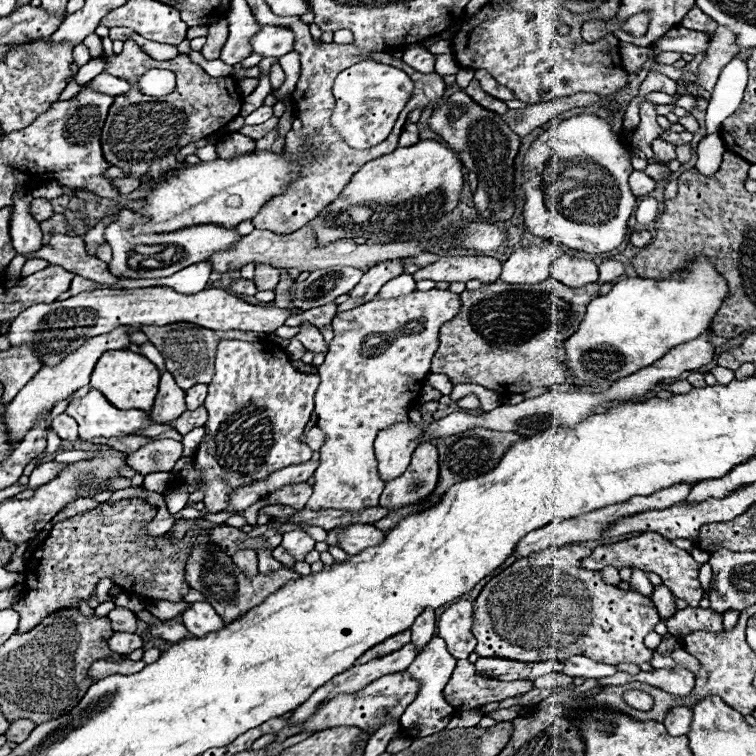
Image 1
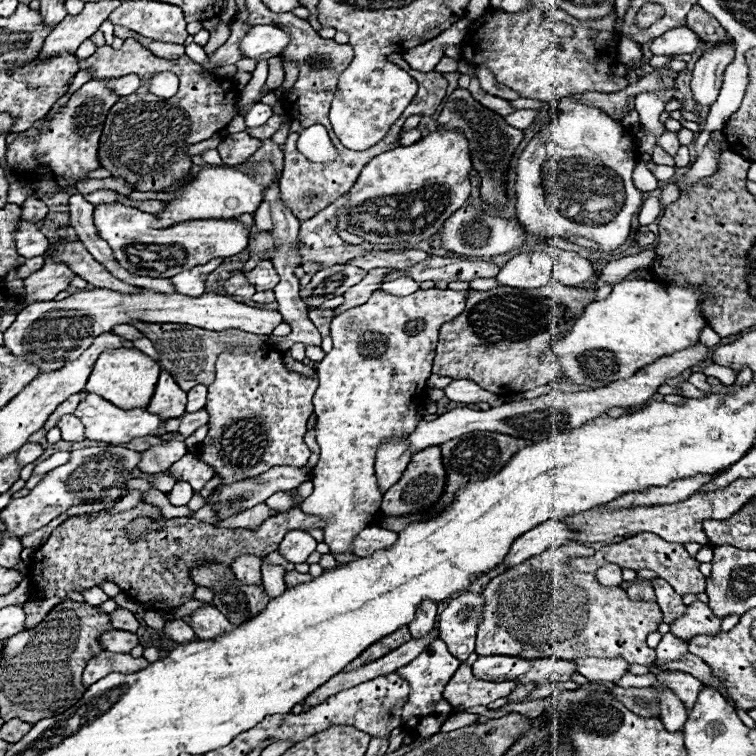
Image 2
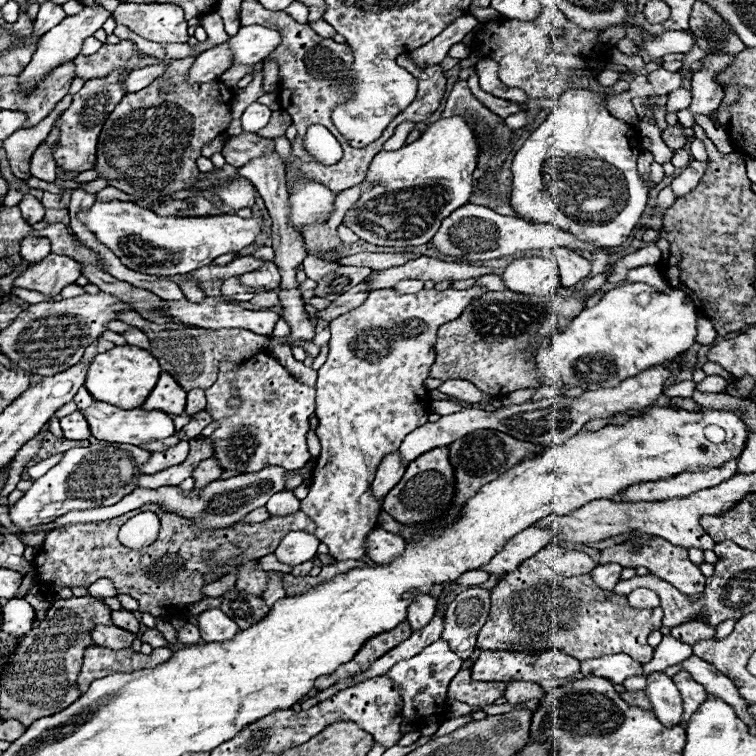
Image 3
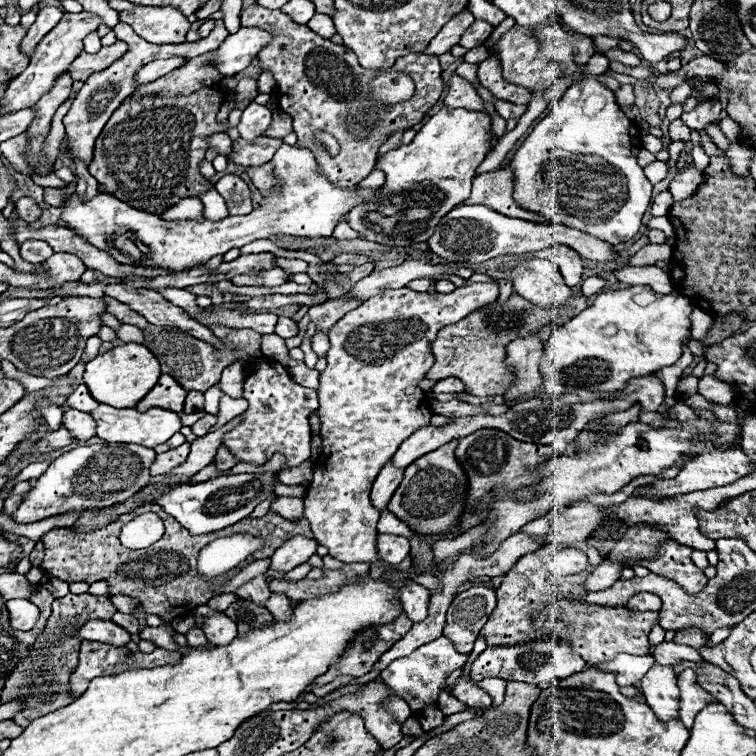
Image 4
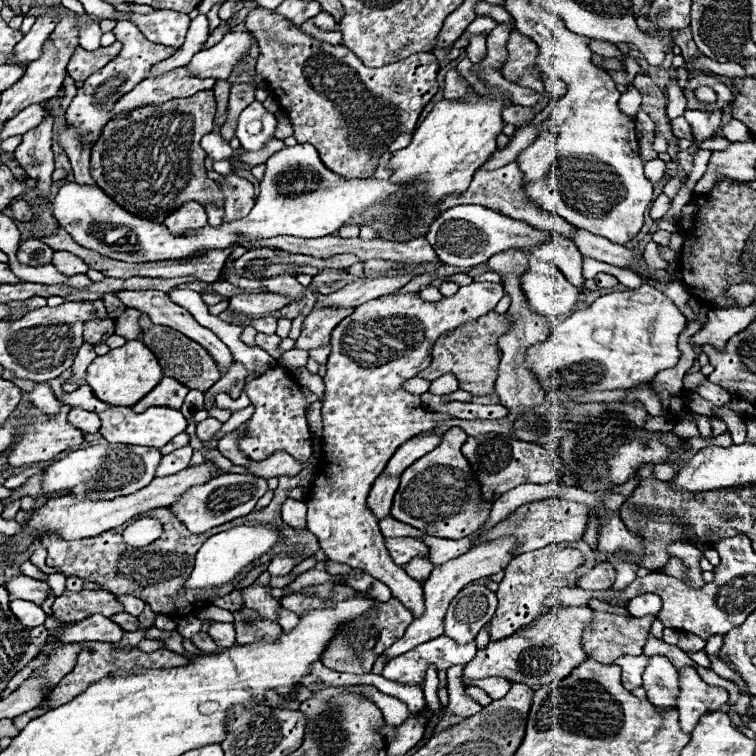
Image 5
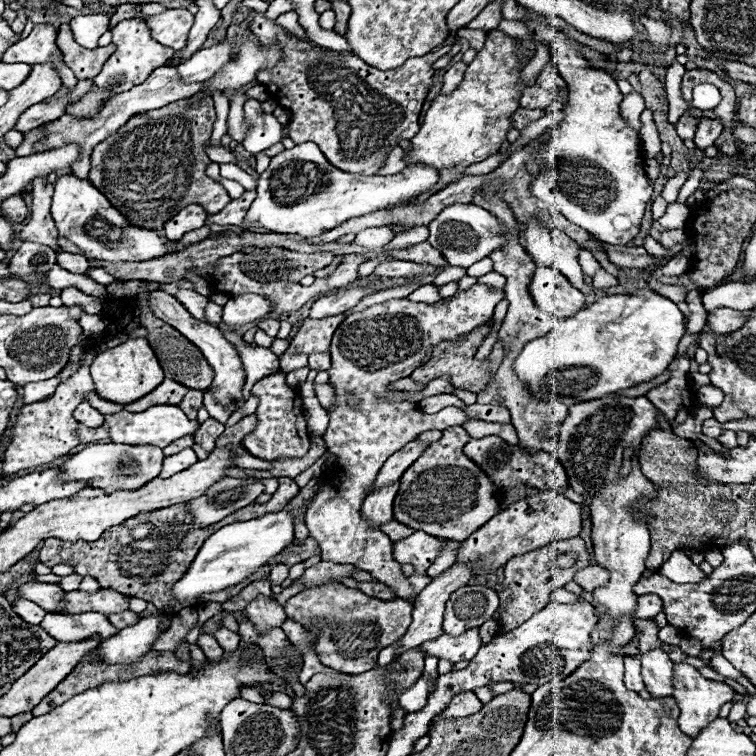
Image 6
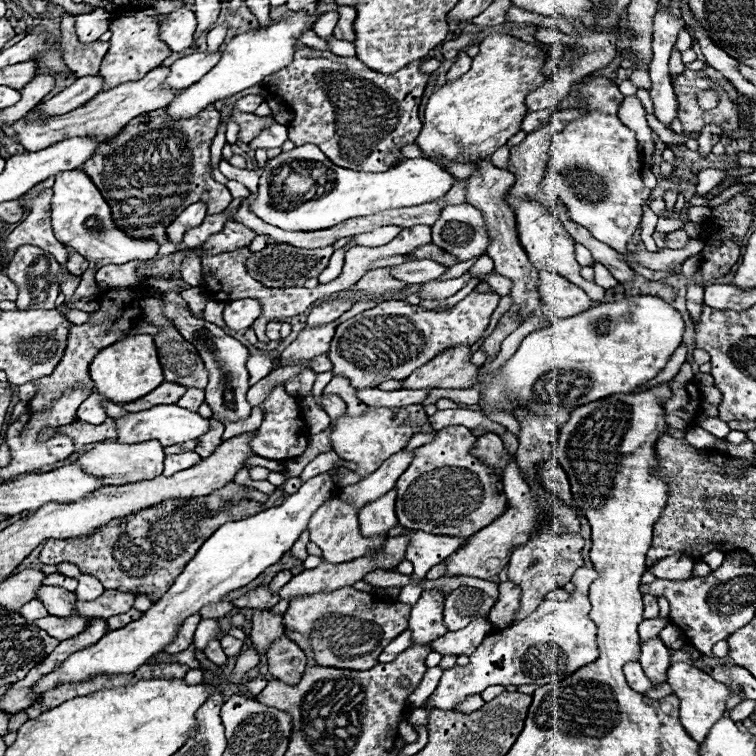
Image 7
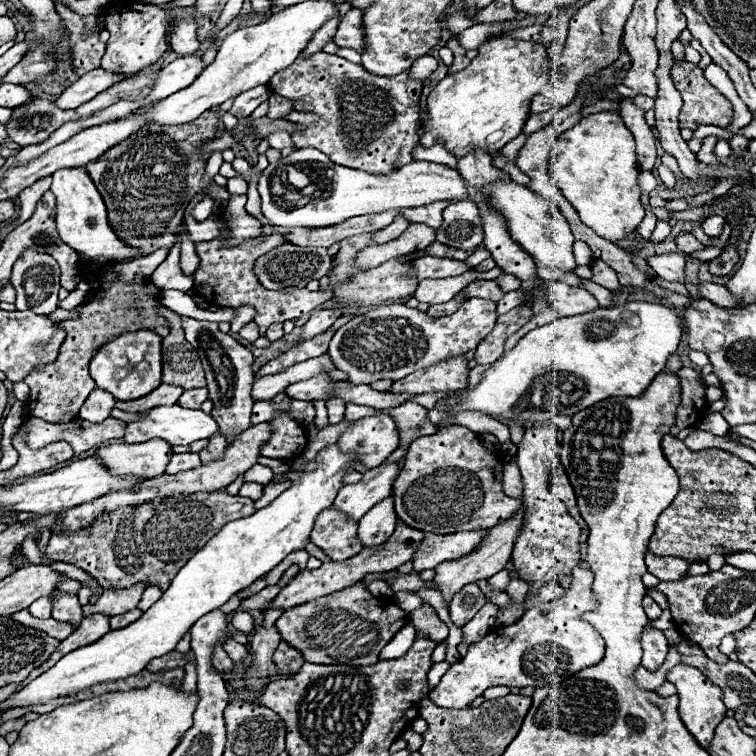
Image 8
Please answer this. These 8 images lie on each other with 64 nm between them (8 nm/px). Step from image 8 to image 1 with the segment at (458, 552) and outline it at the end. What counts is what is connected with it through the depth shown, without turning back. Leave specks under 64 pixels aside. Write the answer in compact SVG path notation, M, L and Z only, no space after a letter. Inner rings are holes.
M370 524L348 526L340 532L340 548L348 554L360 554L368 546L378 546L384 540L384 532Z

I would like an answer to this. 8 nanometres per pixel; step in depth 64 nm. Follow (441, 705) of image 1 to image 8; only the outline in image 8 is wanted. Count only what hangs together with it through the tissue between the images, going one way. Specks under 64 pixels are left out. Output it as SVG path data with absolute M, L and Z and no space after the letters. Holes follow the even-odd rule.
M488 598L486 604L482 606L482 610L462 628L464 630L464 638L468 644L478 642L484 634L488 634L488 630L492 630L496 626L496 616L498 616L498 606Z

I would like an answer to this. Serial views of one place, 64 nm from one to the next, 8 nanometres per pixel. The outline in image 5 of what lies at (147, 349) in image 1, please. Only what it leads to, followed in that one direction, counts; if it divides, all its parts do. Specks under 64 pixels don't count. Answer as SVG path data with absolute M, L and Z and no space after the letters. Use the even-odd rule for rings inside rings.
M128 308L122 316L116 318L116 334L124 336L126 340L138 340L140 338L140 326L138 326L138 318L140 318L140 310L132 310Z

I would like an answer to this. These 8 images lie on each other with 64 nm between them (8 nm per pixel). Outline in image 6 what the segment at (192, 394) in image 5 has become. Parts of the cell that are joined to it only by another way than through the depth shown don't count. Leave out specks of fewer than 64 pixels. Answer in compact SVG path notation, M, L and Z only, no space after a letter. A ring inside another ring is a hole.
M189 389L184 400L178 404L190 418L196 418L196 412L203 407L204 392L202 390Z

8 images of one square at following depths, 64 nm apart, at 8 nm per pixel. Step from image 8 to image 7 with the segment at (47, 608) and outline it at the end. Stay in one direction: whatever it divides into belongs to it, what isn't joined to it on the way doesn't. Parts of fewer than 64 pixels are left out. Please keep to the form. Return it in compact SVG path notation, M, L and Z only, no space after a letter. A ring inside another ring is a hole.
M32 600L32 602L24 604L22 610L20 610L20 614L24 614L24 618L28 618L28 620L38 620L38 618L48 616L46 606L40 600Z

